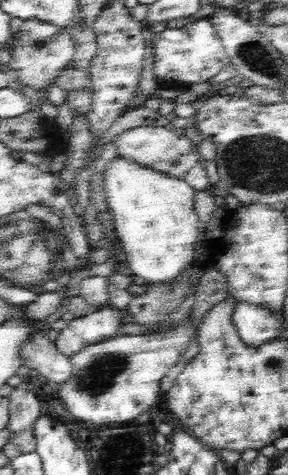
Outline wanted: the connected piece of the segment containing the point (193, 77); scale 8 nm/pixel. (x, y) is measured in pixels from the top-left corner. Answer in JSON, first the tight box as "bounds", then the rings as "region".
{"bounds":[148,18,230,88],"region":[[[208,18],[192,21],[180,28],[156,27],[148,31],[155,48],[154,76],[159,88],[188,88],[210,81],[230,63],[217,30]]]}

